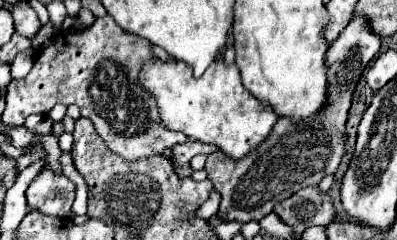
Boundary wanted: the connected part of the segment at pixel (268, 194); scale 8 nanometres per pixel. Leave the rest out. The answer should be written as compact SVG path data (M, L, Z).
M354 17L340 37L328 47L330 51L324 57L328 67L328 111L320 111L316 119L308 123L292 123L292 119L278 119L272 133L260 147L252 149L244 159L228 159L222 151L208 155L206 173L214 189L222 195L218 217L222 221L260 221L268 215L278 201L288 199L302 187L318 185L326 175L336 173L346 145L346 119L352 105L352 95L356 83L360 81L366 65L380 51L380 37L368 29L368 21Z

